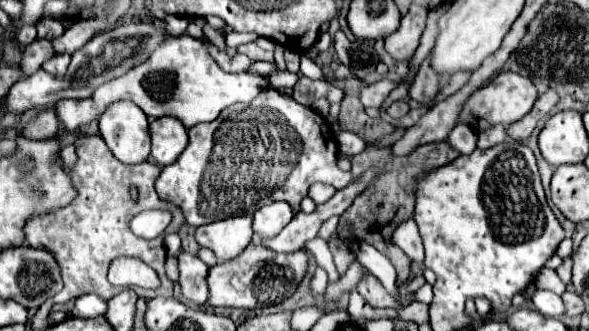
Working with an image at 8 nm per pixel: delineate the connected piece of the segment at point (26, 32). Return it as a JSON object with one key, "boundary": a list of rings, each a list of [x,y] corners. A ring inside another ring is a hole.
{"boundary":[[[24,25],[16,30],[18,41],[24,46],[32,43],[37,39],[37,29],[35,25]]]}

